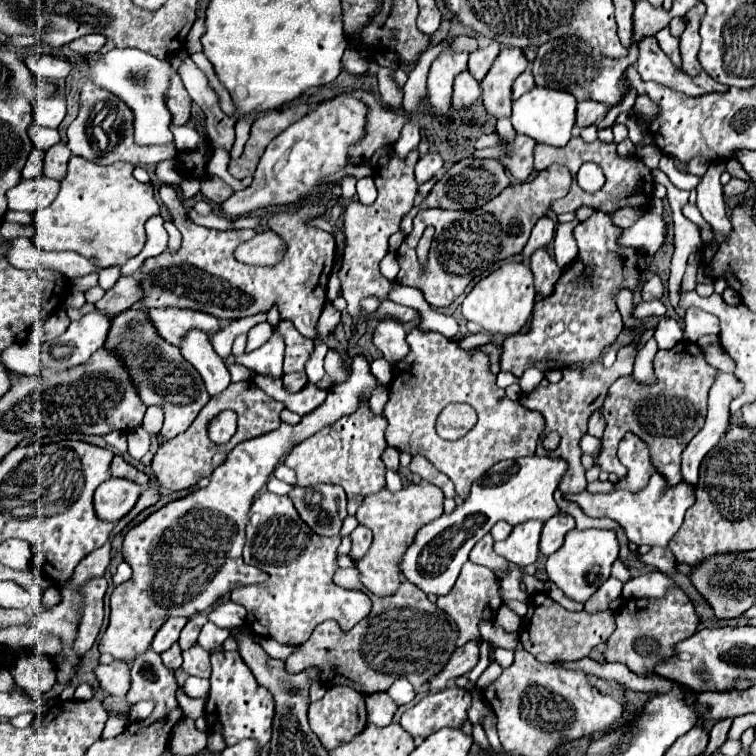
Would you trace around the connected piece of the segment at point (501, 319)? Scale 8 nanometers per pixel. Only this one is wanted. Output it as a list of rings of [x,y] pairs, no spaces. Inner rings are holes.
[[[508,262],[472,288],[472,292],[462,302],[462,314],[466,320],[480,324],[488,334],[510,336],[528,322],[534,308],[534,298],[536,290],[532,284],[530,268],[522,262]]]

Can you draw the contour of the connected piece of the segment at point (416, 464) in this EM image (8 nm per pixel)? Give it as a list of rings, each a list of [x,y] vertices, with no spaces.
[[[412,456],[410,472],[422,476],[422,480],[428,480],[428,482],[440,486],[446,498],[456,498],[456,492],[454,492],[454,484],[452,484],[452,480],[450,480],[446,474],[442,474],[440,470],[436,470],[436,468],[434,468],[424,456]]]

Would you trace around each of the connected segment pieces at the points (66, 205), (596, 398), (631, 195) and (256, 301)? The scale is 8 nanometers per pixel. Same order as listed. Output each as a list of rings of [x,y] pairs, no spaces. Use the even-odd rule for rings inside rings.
[[[72,156],[56,200],[34,216],[36,246],[54,252],[74,250],[86,258],[98,258],[102,268],[124,264],[136,256],[146,242],[144,224],[160,212],[160,206],[154,198],[154,186],[138,182],[132,170],[130,162],[100,166],[82,156]]]
[[[638,338],[622,348],[618,352],[618,358],[614,362],[612,368],[604,368],[600,362],[598,364],[590,364],[586,368],[564,368],[562,374],[564,378],[558,382],[558,384],[550,384],[546,388],[538,386],[534,392],[530,394],[522,394],[520,396],[520,402],[526,404],[526,408],[532,408],[532,410],[538,410],[544,418],[546,418],[546,430],[544,432],[558,432],[560,434],[560,444],[554,452],[546,452],[550,456],[564,456],[570,464],[568,472],[564,474],[564,480],[560,482],[560,492],[562,494],[576,494],[576,492],[584,492],[586,490],[586,478],[584,478],[584,468],[580,466],[580,436],[586,432],[588,428],[588,418],[594,410],[598,410],[608,394],[608,386],[614,384],[614,380],[618,380],[620,376],[628,376],[632,374],[632,362],[634,362],[634,346],[636,346]],[[562,392],[568,392],[568,400],[566,402],[560,402],[560,394]]]
[[[572,138],[566,146],[562,148],[554,148],[554,146],[546,146],[546,144],[538,144],[536,152],[534,152],[534,170],[544,170],[550,164],[564,164],[570,174],[572,174],[572,186],[568,196],[564,196],[562,200],[556,200],[556,204],[552,204],[552,210],[556,214],[562,212],[574,212],[576,208],[582,206],[590,206],[596,210],[604,210],[604,212],[614,212],[618,208],[624,208],[628,204],[632,206],[640,206],[646,208],[646,204],[652,200],[652,174],[650,168],[638,158],[638,156],[628,156],[628,158],[620,158],[616,152],[616,144],[604,144],[600,140],[586,144],[582,138]],[[584,162],[596,162],[606,176],[606,184],[602,190],[598,190],[596,194],[588,194],[584,192],[578,184],[576,184],[576,172]]]
[[[162,186],[160,198],[174,218],[178,230],[182,230],[182,246],[178,252],[164,250],[160,256],[146,258],[140,272],[140,288],[144,296],[138,300],[144,308],[190,308],[208,312],[222,320],[246,318],[256,312],[268,312],[278,304],[282,318],[290,320],[300,334],[316,338],[316,322],[326,302],[326,282],[332,270],[336,240],[332,234],[306,226],[304,222],[324,212],[324,204],[340,196],[340,188],[332,186],[316,202],[304,202],[296,212],[280,212],[268,220],[270,230],[284,236],[286,256],[278,266],[248,266],[234,258],[236,244],[246,242],[256,235],[254,229],[212,230],[198,226],[190,220],[188,208],[182,202],[180,192],[174,186]]]

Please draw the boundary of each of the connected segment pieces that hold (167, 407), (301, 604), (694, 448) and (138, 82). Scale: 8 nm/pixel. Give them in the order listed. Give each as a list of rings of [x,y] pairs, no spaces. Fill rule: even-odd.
[[[128,308],[112,318],[112,326],[104,348],[118,356],[118,360],[128,370],[128,376],[136,388],[136,394],[146,406],[160,406],[164,410],[164,426],[160,438],[170,440],[184,432],[196,418],[196,414],[210,400],[202,378],[194,366],[184,360],[178,346],[168,344],[154,328],[150,316],[142,308]]]
[[[262,492],[248,510],[250,524],[246,526],[246,546],[244,560],[250,566],[256,566],[270,574],[270,580],[264,584],[252,584],[244,588],[236,588],[232,592],[232,602],[242,604],[248,610],[246,626],[250,632],[258,636],[268,636],[278,642],[302,644],[314,632],[314,628],[324,620],[336,620],[340,628],[350,630],[354,624],[364,620],[372,608],[372,600],[362,590],[340,588],[334,584],[334,572],[338,570],[338,546],[340,538],[322,538],[314,534],[308,524],[304,524],[288,496],[276,496],[272,492]]]
[[[718,372],[714,386],[710,388],[706,424],[696,438],[688,444],[682,456],[682,480],[696,484],[698,468],[704,456],[724,438],[730,428],[730,402],[744,392],[744,384],[734,374]]]
[[[114,48],[106,54],[94,52],[84,56],[84,62],[88,64],[88,76],[90,80],[118,96],[134,114],[134,140],[136,144],[172,144],[174,136],[170,132],[172,114],[166,106],[166,92],[170,86],[170,78],[178,74],[180,64],[188,56],[186,48],[166,56],[150,56],[148,52],[142,52],[138,48]]]

